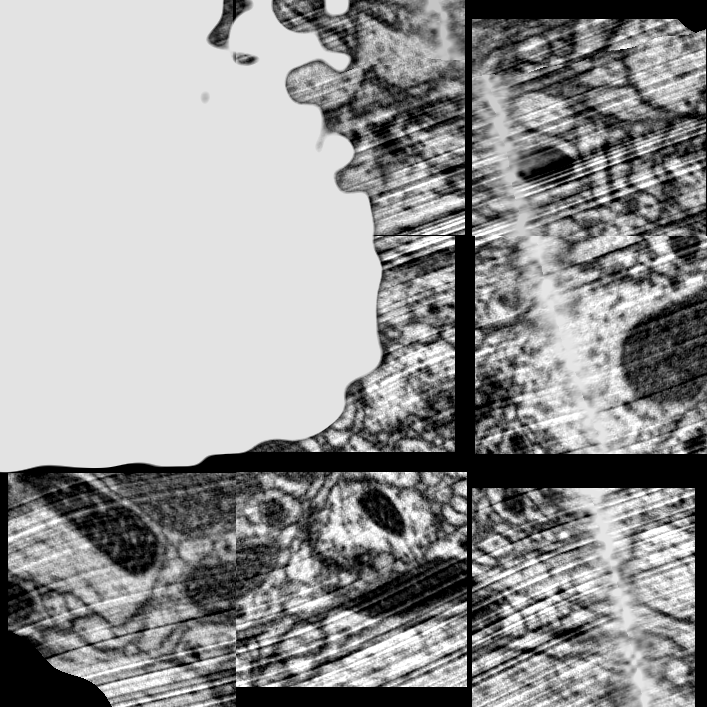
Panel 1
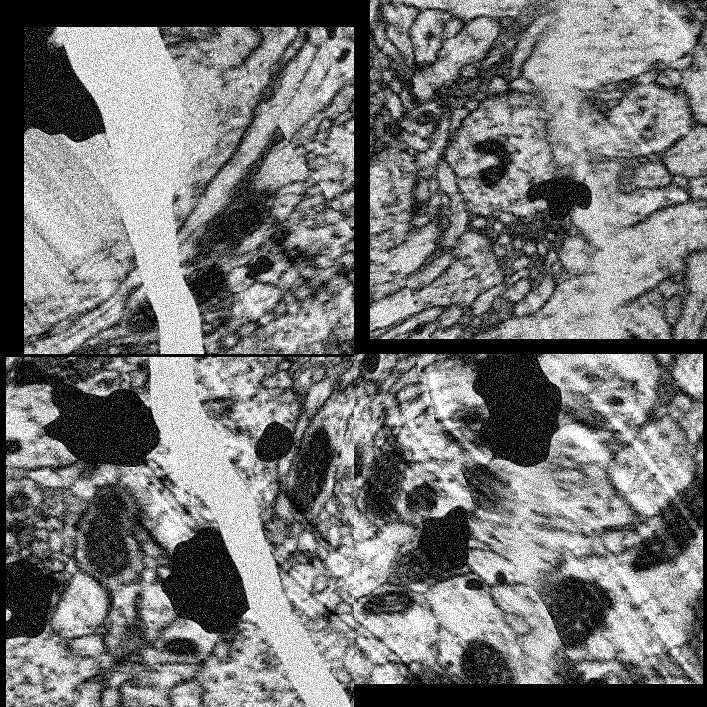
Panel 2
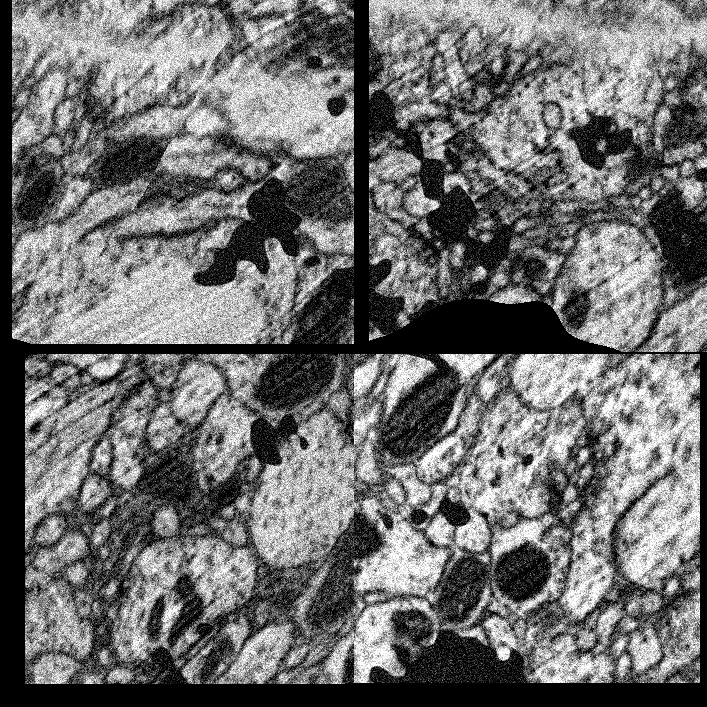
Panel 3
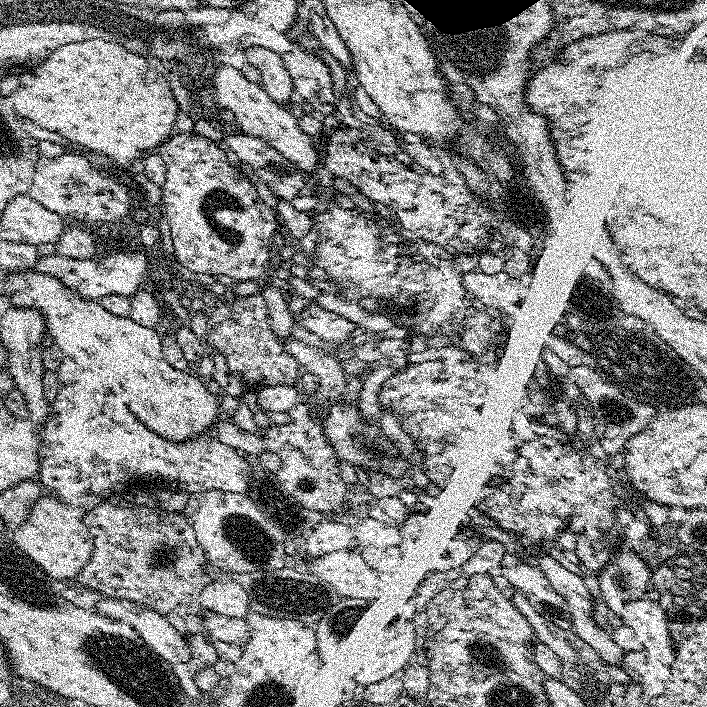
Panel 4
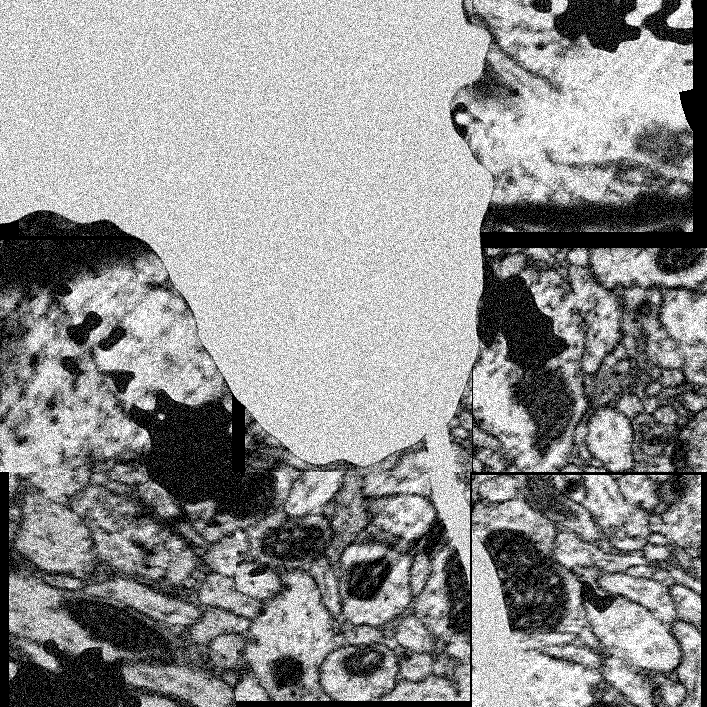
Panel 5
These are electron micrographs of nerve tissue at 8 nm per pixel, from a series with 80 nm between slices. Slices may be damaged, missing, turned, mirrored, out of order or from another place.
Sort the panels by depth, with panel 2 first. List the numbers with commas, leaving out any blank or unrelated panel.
2, 4, 3, 5, 1

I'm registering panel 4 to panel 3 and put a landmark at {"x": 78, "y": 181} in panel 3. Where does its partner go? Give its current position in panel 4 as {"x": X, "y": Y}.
{"x": 541, "y": 245}

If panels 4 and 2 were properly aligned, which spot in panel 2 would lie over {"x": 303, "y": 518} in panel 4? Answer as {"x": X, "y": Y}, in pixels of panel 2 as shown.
{"x": 369, "y": 503}

